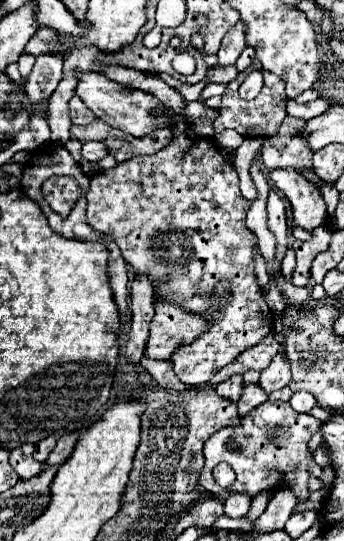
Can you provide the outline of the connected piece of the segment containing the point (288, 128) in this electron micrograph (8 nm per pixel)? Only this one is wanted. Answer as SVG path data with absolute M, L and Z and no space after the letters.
M287 116L279 132L263 142L261 158L269 170L291 166L303 172L303 168L311 168L313 152L303 136L299 136L299 132L303 132L303 124L307 122Z

